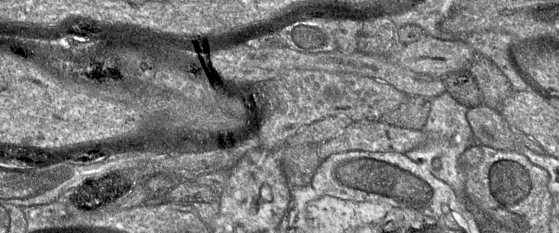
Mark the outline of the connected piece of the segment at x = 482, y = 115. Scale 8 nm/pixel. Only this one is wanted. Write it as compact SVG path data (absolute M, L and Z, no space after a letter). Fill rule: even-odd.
M485 104L471 107L466 118L479 144L503 151L516 149L515 130L497 109Z

